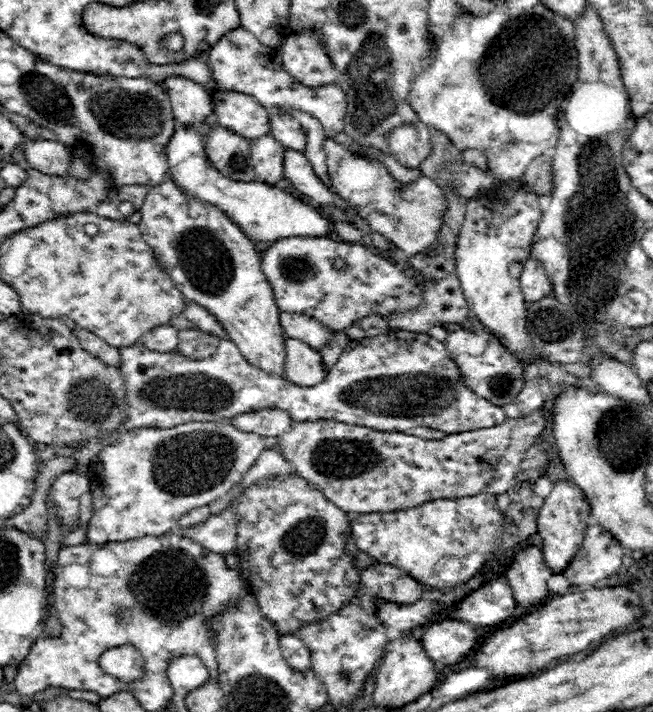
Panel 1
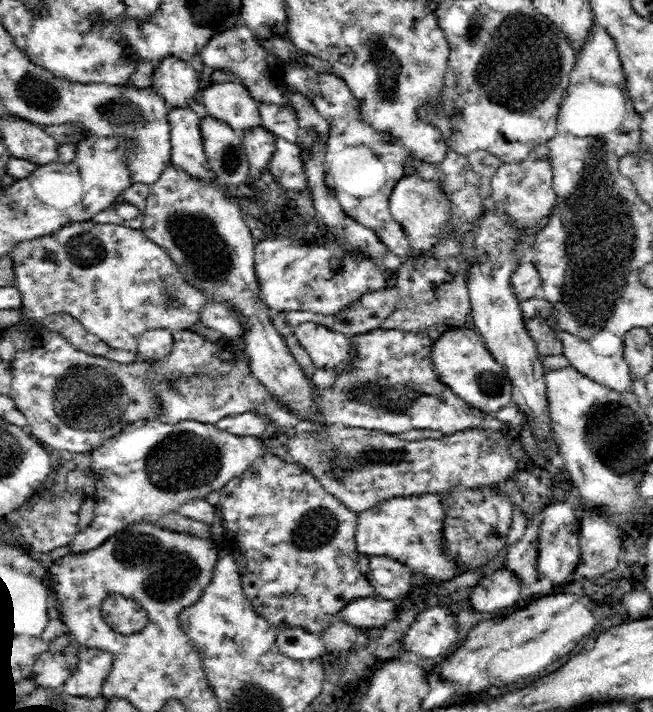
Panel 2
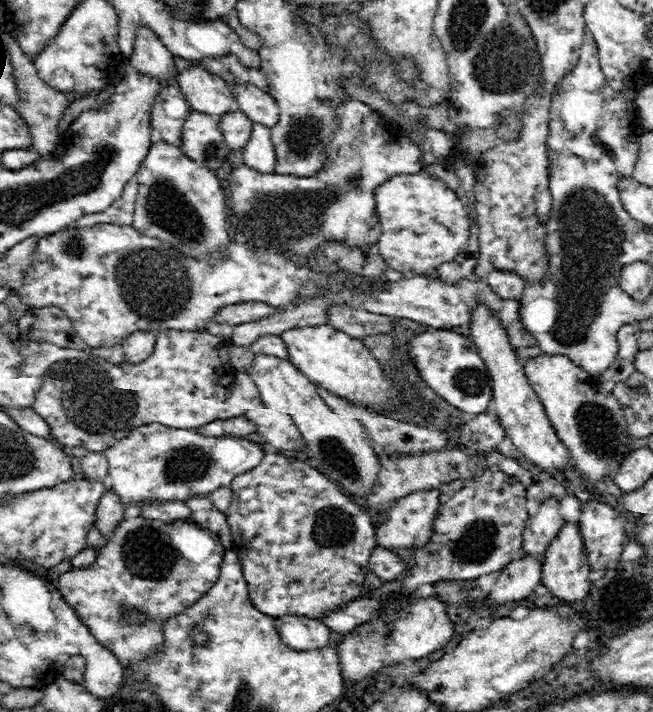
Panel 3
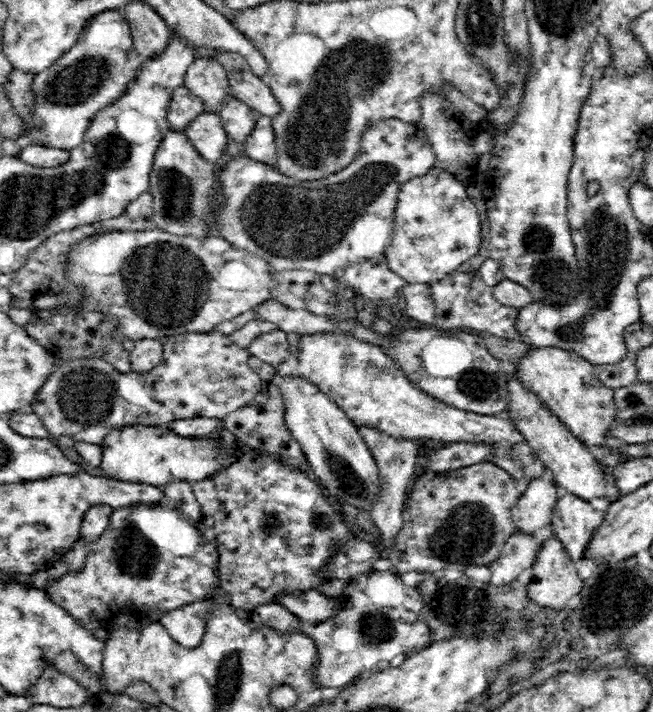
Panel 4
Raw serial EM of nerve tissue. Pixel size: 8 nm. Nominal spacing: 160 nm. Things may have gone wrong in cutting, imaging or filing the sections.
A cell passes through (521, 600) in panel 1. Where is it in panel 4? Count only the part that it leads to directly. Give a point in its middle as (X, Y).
(533, 510)

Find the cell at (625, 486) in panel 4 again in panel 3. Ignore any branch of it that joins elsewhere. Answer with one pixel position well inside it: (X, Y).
(640, 466)

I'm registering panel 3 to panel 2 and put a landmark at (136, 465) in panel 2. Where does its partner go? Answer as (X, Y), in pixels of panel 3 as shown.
(148, 468)

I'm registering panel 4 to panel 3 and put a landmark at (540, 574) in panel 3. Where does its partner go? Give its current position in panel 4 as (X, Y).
(528, 571)

